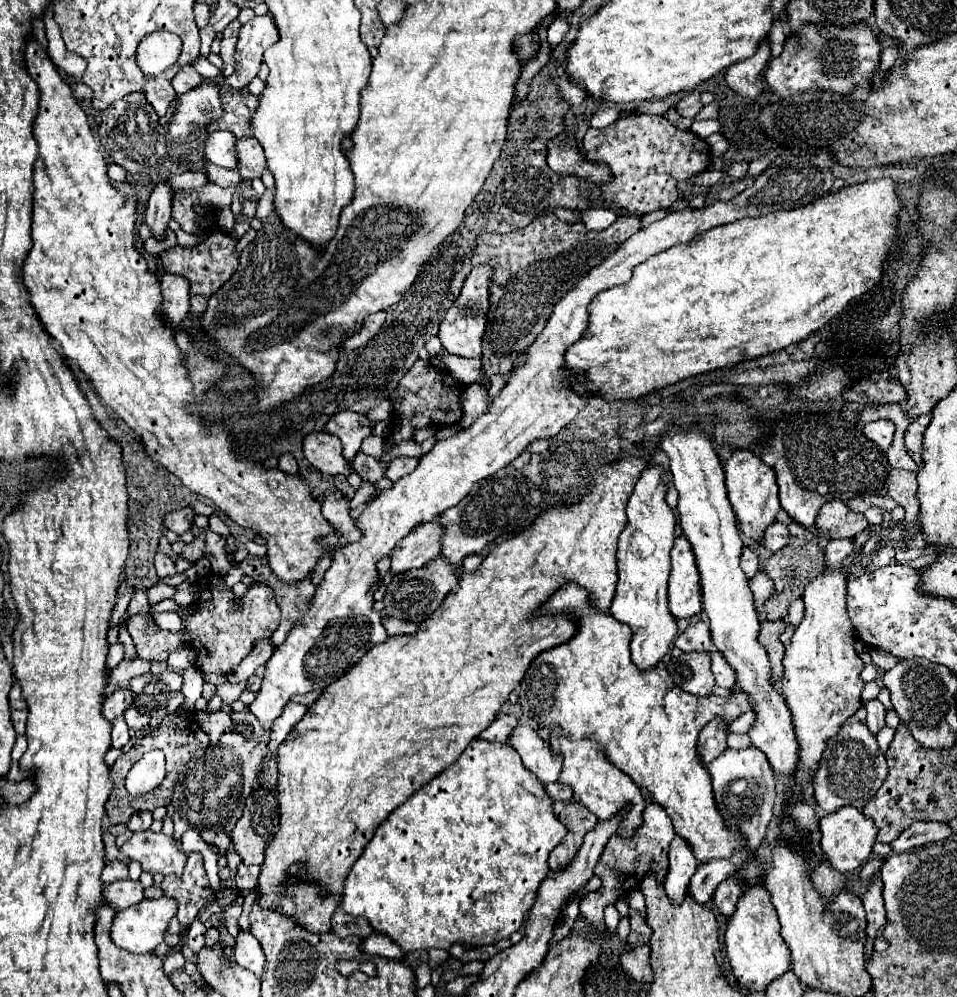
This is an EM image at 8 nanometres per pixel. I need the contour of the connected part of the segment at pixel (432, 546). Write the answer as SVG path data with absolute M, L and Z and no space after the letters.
M435 521L423 523L423 527L415 527L407 539L401 539L401 543L391 551L391 573L403 573L409 569L419 569L427 561L435 559L439 555L441 543L439 543L441 529Z

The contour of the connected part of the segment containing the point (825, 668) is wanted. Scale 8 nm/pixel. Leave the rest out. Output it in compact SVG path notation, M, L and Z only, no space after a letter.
M825 569L819 579L813 579L805 587L805 617L795 629L783 659L785 673L781 677L781 693L791 709L795 737L799 745L799 761L791 775L793 787L787 795L787 803L781 805L779 815L801 827L801 831L805 831L809 837L819 833L819 821L815 817L817 799L813 789L813 777L819 767L819 759L827 749L827 741L835 737L841 725L861 707L859 697L865 685L859 679L859 673L863 671L865 663L853 649L855 637L845 609L845 585L847 579L843 571Z

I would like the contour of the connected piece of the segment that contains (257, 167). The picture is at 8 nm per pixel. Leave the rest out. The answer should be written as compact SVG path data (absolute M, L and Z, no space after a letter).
M255 137L237 139L237 171L245 179L261 177L261 171L265 169L265 155L263 147L259 147L259 141Z

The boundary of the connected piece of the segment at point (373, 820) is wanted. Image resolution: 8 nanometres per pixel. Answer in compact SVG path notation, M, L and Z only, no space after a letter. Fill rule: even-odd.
M637 443L633 449L623 449L619 461L615 461L613 465L605 465L601 469L595 471L595 475L591 477L591 485L587 485L585 495L579 503L573 505L557 505L557 507L547 507L543 509L537 519L533 521L531 527L527 527L523 533L503 541L503 543L495 543L489 547L487 557L483 559L483 563L473 571L473 573L461 573L459 575L459 585L453 587L453 591L447 595L447 599L443 599L443 605L439 605L437 611L433 611L431 617L427 617L419 631L413 635L395 635L389 637L387 641L375 645L375 649L371 649L367 655L363 655L363 659L351 667L351 671L347 675L343 675L343 679L337 679L333 685L329 685L323 695L317 699L317 703L313 705L313 709L299 721L299 725L295 727L293 735L279 745L277 751L277 765L279 765L279 779L277 779L277 799L279 799L279 831L275 833L273 841L267 845L267 857L265 863L261 867L261 875L259 875L259 893L261 893L261 905L263 909L275 909L283 915L289 915L293 919L297 919L299 925L303 925L309 931L317 931L317 933L327 933L331 931L331 917L339 905L339 895L343 893L343 883L345 883L345 875L349 875L351 865L355 863L355 859L359 859L359 855L363 853L365 845L371 841L375 829L389 817L389 813L393 809L397 809L407 797L411 797L415 791L419 791L419 787L423 787L425 783L429 783L435 775L439 775L441 771L445 771L451 763L455 763L461 755L461 751L465 751L465 747L483 731L487 729L499 707L507 701L509 693L523 681L523 675L527 673L531 661L535 659L535 655L539 655L541 651L553 649L561 643L567 643L571 639L571 635L575 635L577 631L577 621L571 619L569 613L543 613L541 607L543 603L563 585L567 583L577 583L579 587L589 591L591 603L607 613L611 599L615 595L615 585L617 585L617 539L619 533L625 529L627 525L627 515L625 515L625 505L633 493L633 485L639 481L643 469L647 467L651 455L657 451L655 445L645 443ZM299 863L307 869L309 877L313 879L313 883L297 883L295 879L287 879L287 869ZM321 889L327 889L329 895L321 895Z

